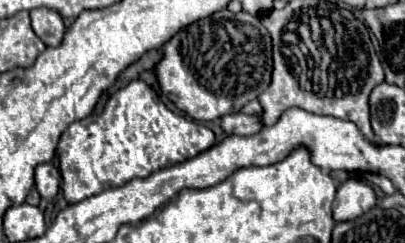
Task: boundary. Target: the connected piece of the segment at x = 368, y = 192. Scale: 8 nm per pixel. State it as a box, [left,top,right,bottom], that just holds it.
[332,178,378,222]

